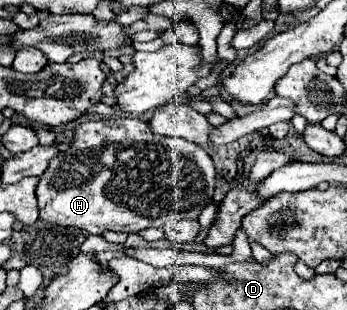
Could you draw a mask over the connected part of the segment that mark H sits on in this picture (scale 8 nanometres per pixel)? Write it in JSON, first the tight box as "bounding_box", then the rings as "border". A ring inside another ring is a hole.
{"bounding_box":[38,116,216,234],"border":[[[118,116],[118,118],[108,118],[108,120],[90,120],[90,122],[82,122],[76,128],[74,140],[72,140],[72,148],[68,152],[60,152],[56,158],[50,160],[46,172],[40,176],[38,182],[38,206],[40,206],[40,218],[50,222],[50,224],[60,224],[60,226],[74,226],[80,230],[86,230],[90,234],[104,234],[108,230],[116,230],[116,232],[140,232],[146,228],[164,228],[164,224],[168,224],[170,220],[198,220],[202,208],[206,208],[212,202],[214,196],[214,180],[216,180],[216,168],[212,158],[208,156],[208,152],[204,148],[200,148],[198,144],[192,144],[188,140],[182,138],[172,138],[172,136],[156,136],[152,134],[148,122],[138,120],[138,118],[128,118],[128,116]]]}

